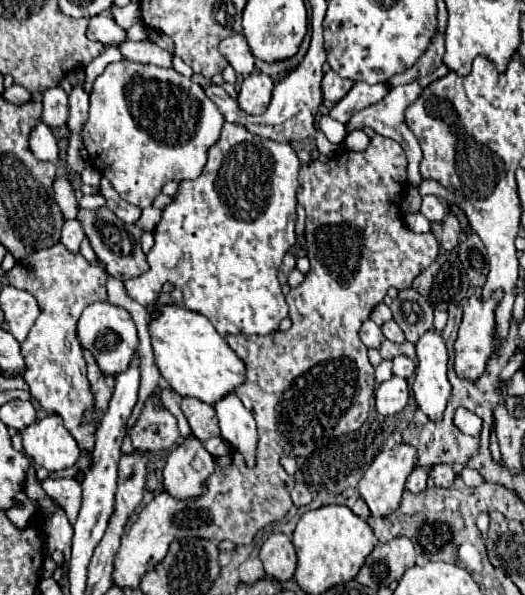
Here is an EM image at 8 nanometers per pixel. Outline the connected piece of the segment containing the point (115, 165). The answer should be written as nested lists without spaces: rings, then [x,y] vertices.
[[[120,61],[108,65],[106,71],[94,79],[90,93],[90,115],[80,131],[80,137],[90,155],[88,159],[92,167],[112,183],[124,201],[144,209],[152,205],[168,181],[180,183],[202,173],[208,149],[218,141],[222,127],[224,117],[220,109],[192,79],[180,75],[174,69]]]

